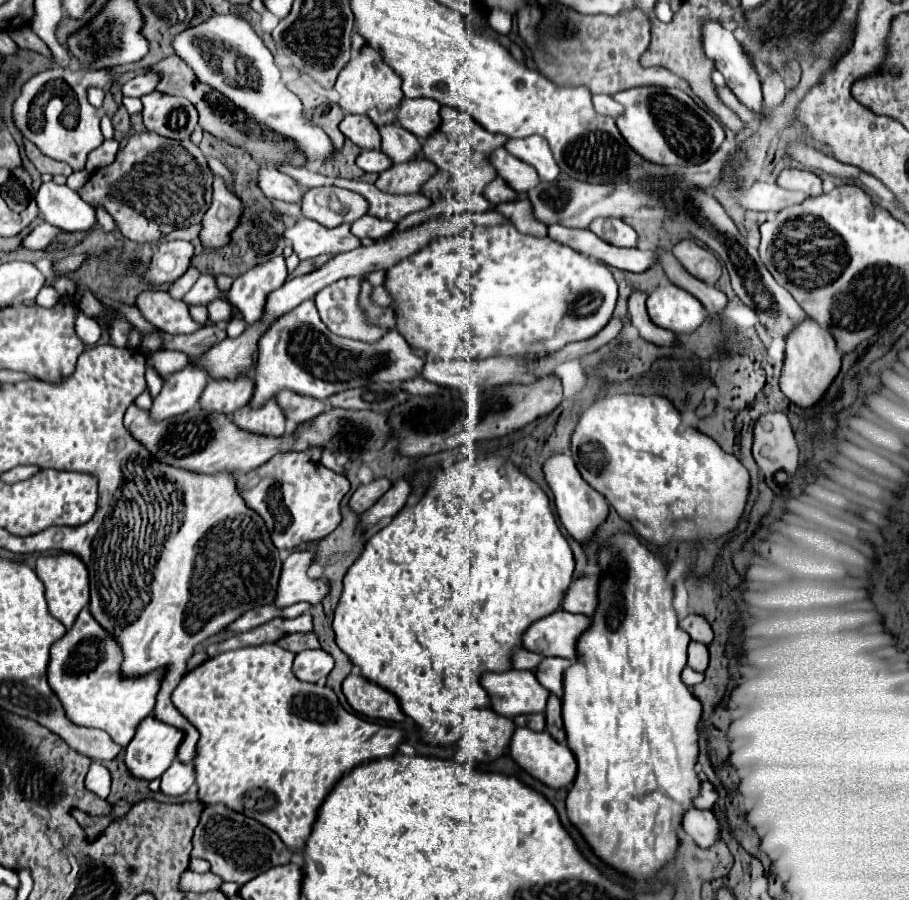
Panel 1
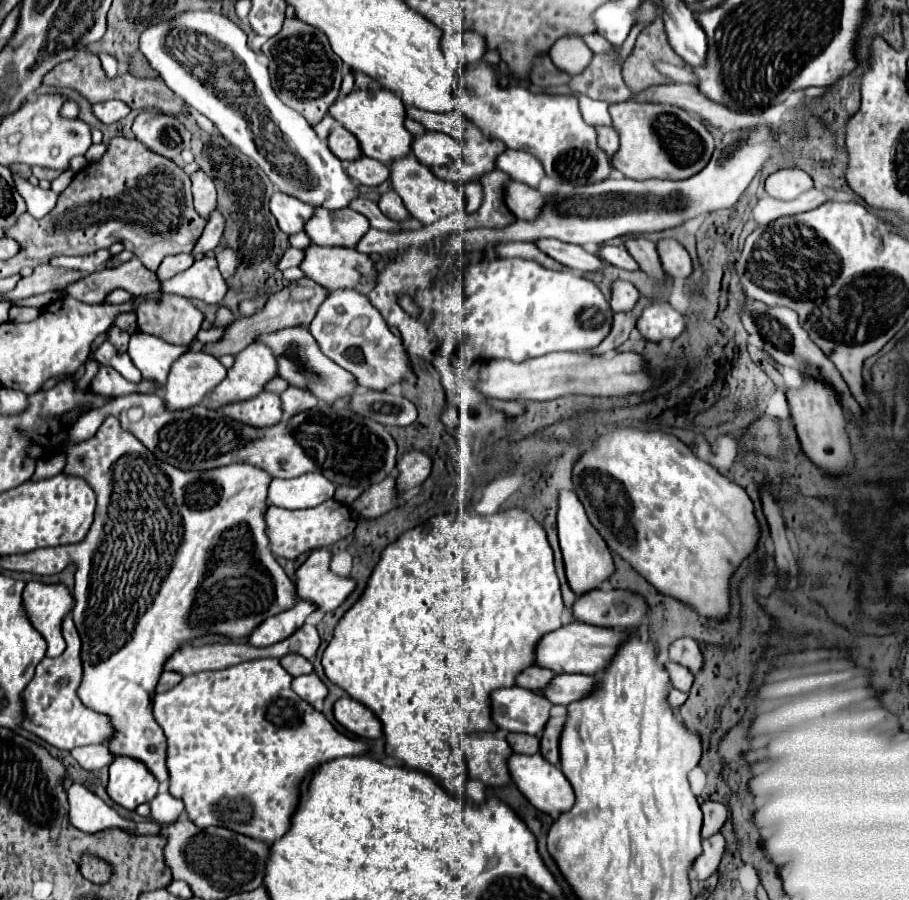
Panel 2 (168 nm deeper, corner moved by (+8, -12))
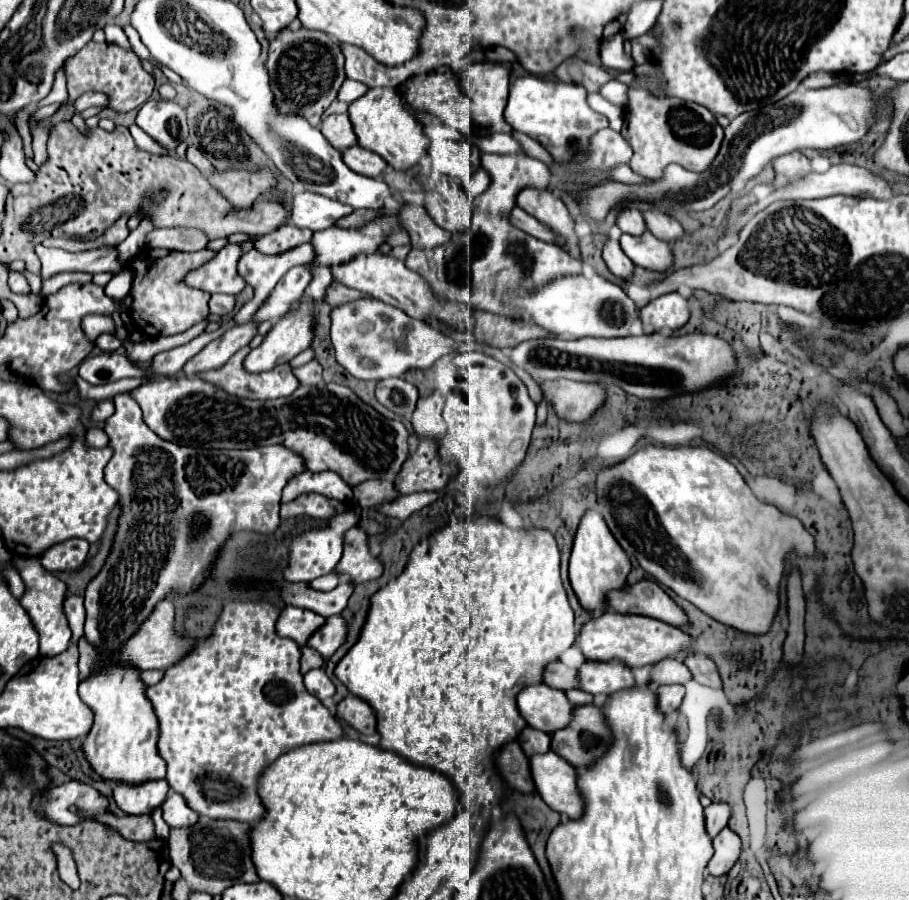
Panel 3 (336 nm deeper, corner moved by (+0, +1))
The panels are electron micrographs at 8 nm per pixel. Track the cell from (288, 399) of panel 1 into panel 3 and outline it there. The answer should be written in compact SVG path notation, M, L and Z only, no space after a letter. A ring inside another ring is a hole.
M310 360L304 366L298 366L292 370L294 376L300 380L300 384L308 384L308 386L316 386L322 382L322 366L318 364L318 360Z

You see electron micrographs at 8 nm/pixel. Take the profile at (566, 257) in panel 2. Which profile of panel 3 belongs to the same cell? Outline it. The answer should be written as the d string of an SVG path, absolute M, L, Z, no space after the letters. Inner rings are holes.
M514 206L514 208L510 210L508 220L512 222L512 226L520 228L522 232L526 232L526 234L530 234L530 236L534 236L534 238L540 238L540 240L544 240L544 242L558 242L558 236L556 236L550 228L546 228L544 224L540 224L534 216L526 214L526 212L524 212L522 208L518 208L518 206Z

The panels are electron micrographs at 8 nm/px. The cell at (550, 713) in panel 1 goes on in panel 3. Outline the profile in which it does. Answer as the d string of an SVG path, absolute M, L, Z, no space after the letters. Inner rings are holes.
M594 704L578 706L574 710L572 722L566 728L552 734L552 752L562 756L574 768L590 768L596 760L600 760L608 752L610 746L612 746L612 730L606 724L604 712Z

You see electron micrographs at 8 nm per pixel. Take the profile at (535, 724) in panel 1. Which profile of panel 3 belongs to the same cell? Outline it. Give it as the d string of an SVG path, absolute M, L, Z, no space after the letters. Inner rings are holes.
M528 726L518 736L518 744L522 746L524 754L528 758L532 758L536 754L546 754L550 750L550 736L546 732L540 732L540 730Z

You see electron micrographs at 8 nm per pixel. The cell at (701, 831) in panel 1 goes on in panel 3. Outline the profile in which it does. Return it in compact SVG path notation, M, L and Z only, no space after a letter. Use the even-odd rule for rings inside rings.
M724 828L712 840L712 846L714 846L714 856L708 862L708 872L712 876L724 876L736 864L740 850L742 850L742 842L740 842L738 834L734 834L730 828Z

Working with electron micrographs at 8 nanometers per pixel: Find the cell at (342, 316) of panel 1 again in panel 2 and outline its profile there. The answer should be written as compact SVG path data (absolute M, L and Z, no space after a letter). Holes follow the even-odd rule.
M356 289L332 291L318 307L316 317L310 323L310 333L318 341L324 355L350 371L366 389L384 391L396 383L402 383L408 375L408 355L400 337L388 329L376 307L372 307L366 295Z

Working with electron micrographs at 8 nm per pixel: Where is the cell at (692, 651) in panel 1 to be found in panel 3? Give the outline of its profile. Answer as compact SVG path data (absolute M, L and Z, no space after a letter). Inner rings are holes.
M664 660L652 666L650 670L650 682L654 686L662 684L686 684L692 680L690 670L684 666L682 660Z

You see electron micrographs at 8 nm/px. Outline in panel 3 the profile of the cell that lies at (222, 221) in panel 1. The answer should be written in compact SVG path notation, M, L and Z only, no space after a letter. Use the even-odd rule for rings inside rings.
M188 146L188 150L186 150L186 158L188 158L188 162L192 162L198 170L202 170L204 174L210 174L212 170L214 170L214 166L208 162L208 158L204 156L204 152L200 150L200 148L196 148L196 146Z

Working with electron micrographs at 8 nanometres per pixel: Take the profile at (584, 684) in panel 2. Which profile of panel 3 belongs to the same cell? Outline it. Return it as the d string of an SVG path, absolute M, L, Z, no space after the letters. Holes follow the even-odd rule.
M584 662L578 672L580 688L590 694L614 694L618 690L626 690L634 686L634 676L624 662Z

